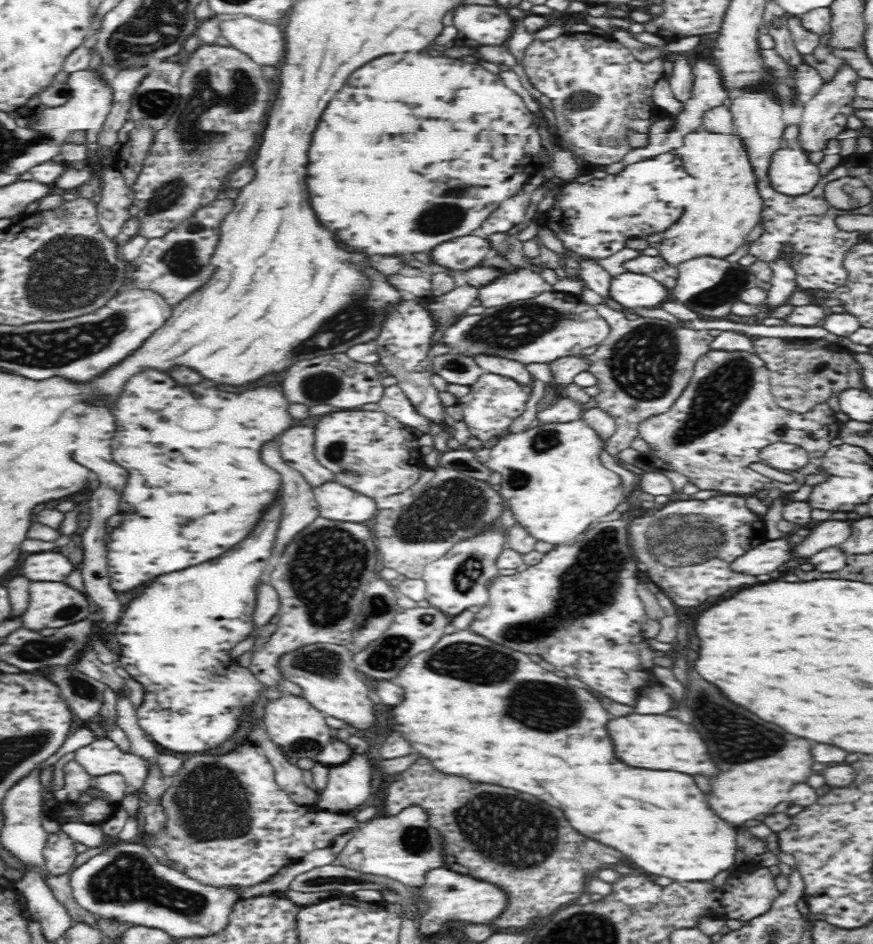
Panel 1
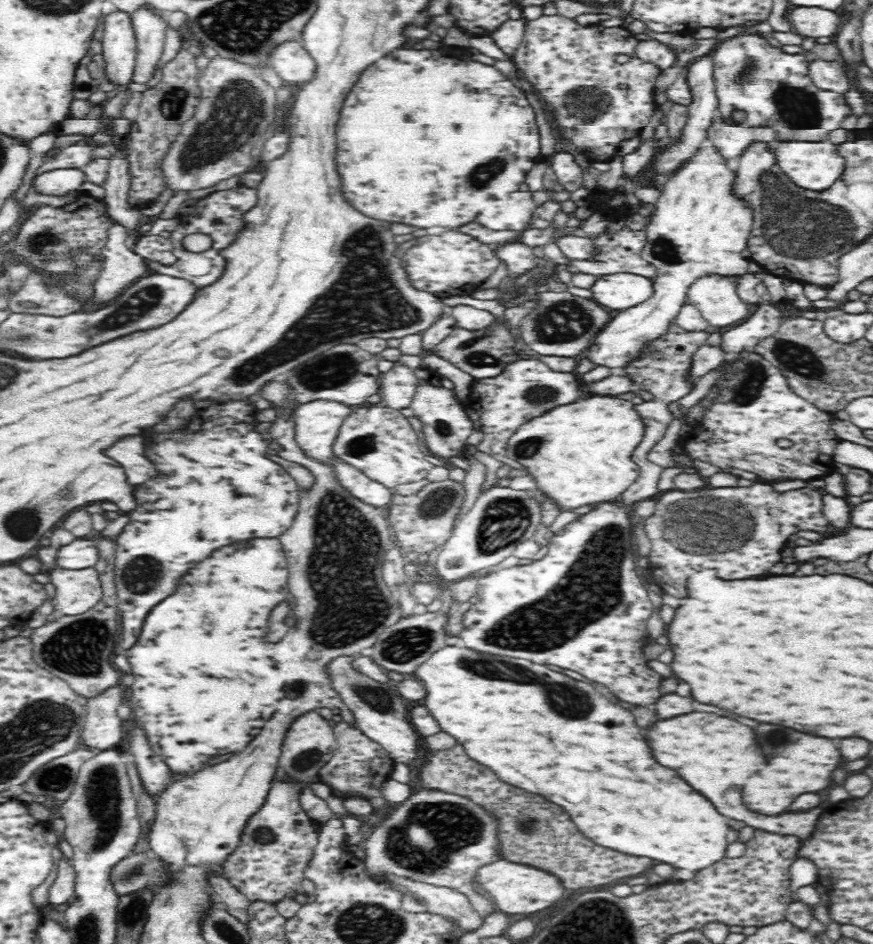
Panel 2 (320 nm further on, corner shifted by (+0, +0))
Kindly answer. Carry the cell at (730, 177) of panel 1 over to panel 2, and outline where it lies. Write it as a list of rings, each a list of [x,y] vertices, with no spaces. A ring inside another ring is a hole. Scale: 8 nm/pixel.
[[[705,143],[698,149],[698,152],[696,152],[696,154],[694,154],[688,162],[686,162],[686,168],[684,168],[684,170],[680,170],[680,176],[676,176],[676,180],[672,180],[672,184],[668,184],[668,188],[664,188],[664,194],[659,196],[660,200],[657,200],[655,203],[655,210],[648,217],[649,223],[644,228],[647,232],[647,240],[641,252],[641,257],[644,260],[647,260],[650,264],[654,265],[654,267],[656,267],[656,271],[658,271],[658,276],[653,279],[655,286],[654,295],[652,296],[652,299],[646,300],[646,302],[640,304],[639,306],[616,313],[616,316],[607,325],[607,328],[602,330],[595,337],[591,346],[588,347],[588,350],[581,352],[580,357],[577,358],[578,361],[586,358],[586,360],[590,360],[592,364],[596,364],[598,367],[605,367],[607,370],[622,370],[626,364],[630,364],[630,362],[632,362],[632,360],[640,354],[639,350],[648,339],[658,338],[658,336],[666,334],[668,326],[672,324],[676,316],[678,316],[678,312],[680,312],[684,304],[686,304],[686,290],[699,276],[707,274],[732,276],[744,275],[748,273],[747,269],[749,259],[742,257],[742,250],[747,248],[747,242],[749,241],[751,235],[750,230],[752,230],[754,222],[754,207],[752,207],[752,204],[748,204],[746,200],[742,200],[742,198],[734,192],[734,186],[736,186],[736,171],[730,170],[730,168],[728,168],[728,164],[726,164],[726,161],[727,158],[720,154],[720,151],[718,151],[718,147],[716,147],[716,145]]]

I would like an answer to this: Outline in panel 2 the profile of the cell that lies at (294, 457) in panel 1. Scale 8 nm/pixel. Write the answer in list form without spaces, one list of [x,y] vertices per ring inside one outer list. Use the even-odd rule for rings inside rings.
[[[329,400],[300,404],[293,410],[294,440],[303,455],[313,462],[334,466],[333,440],[351,407]]]

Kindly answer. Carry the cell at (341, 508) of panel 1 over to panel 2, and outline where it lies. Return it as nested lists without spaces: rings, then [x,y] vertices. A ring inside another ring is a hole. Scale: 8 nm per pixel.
[[[334,458],[333,478],[339,482],[339,486],[344,488],[347,494],[358,498],[360,502],[372,506],[372,508],[382,508],[386,506],[394,495],[394,491],[370,480],[346,464]]]

